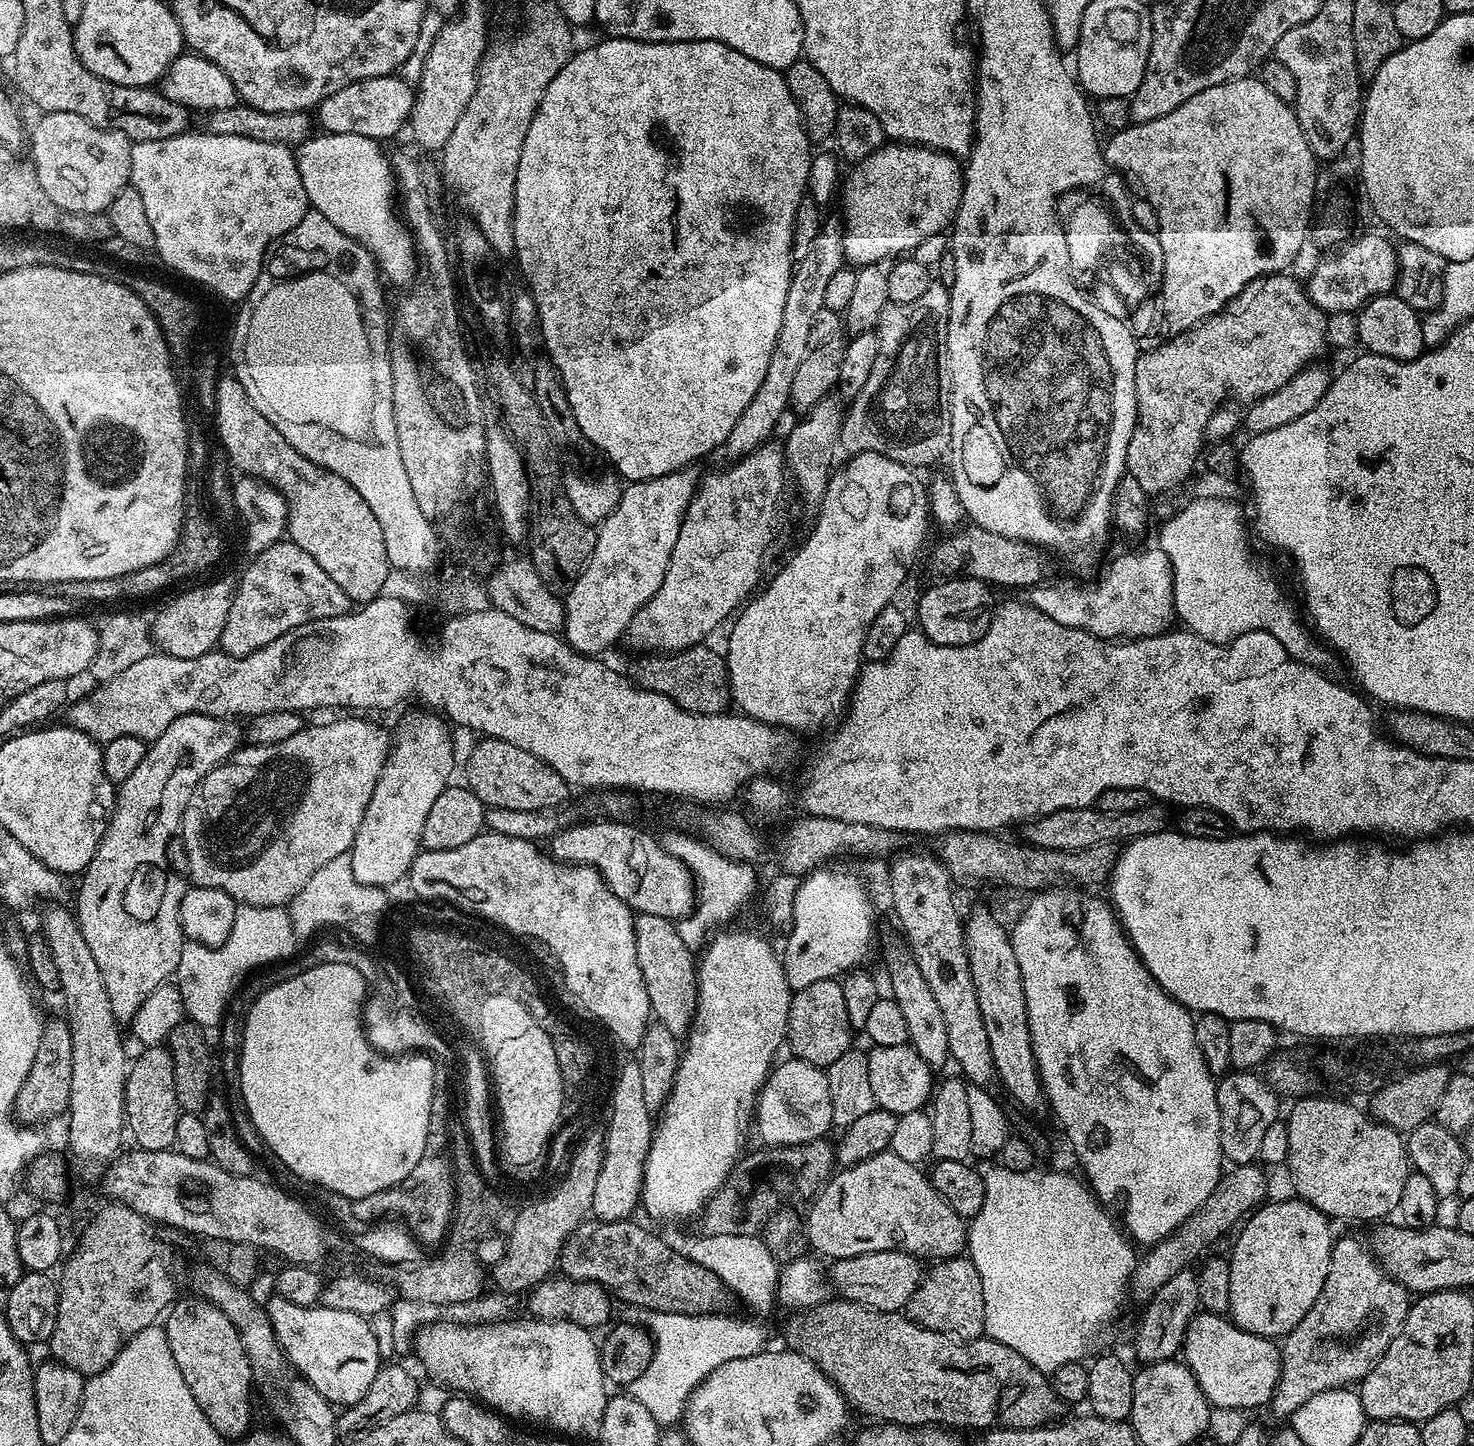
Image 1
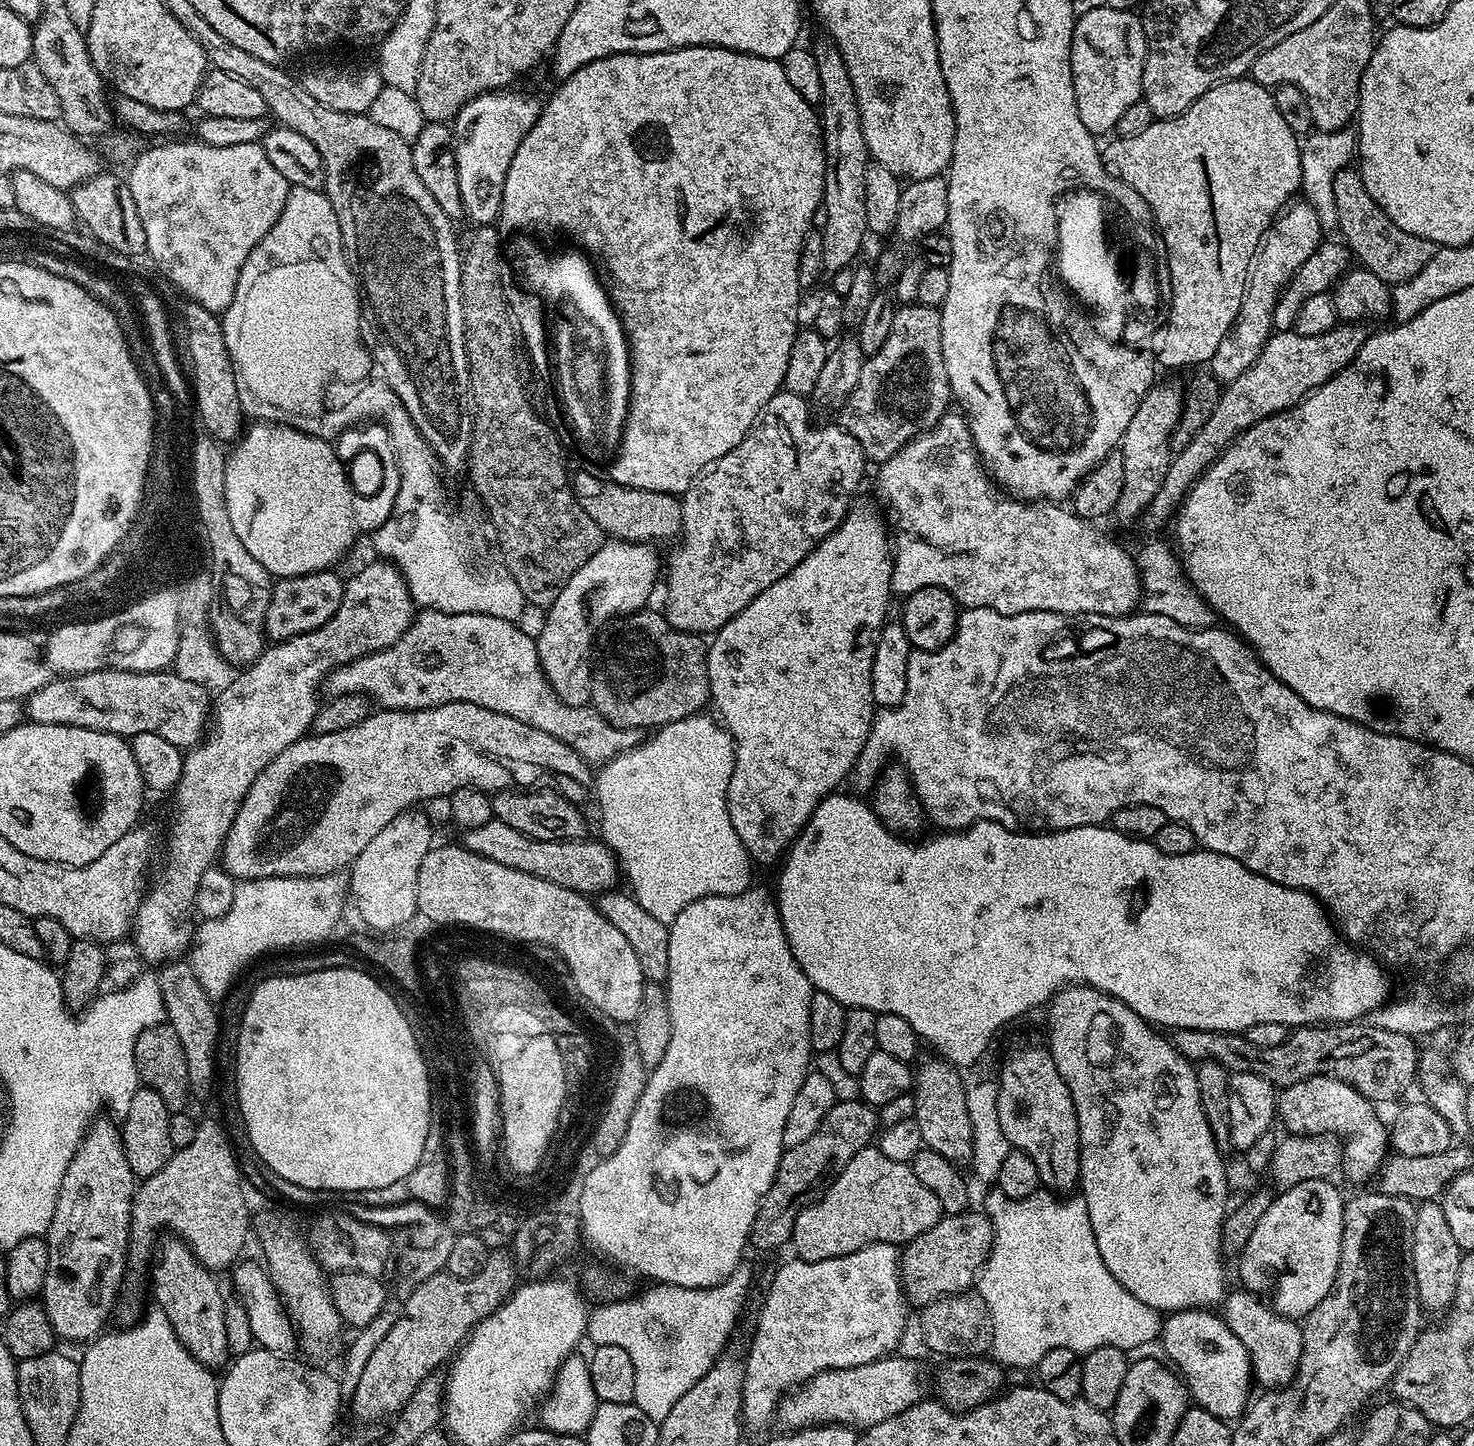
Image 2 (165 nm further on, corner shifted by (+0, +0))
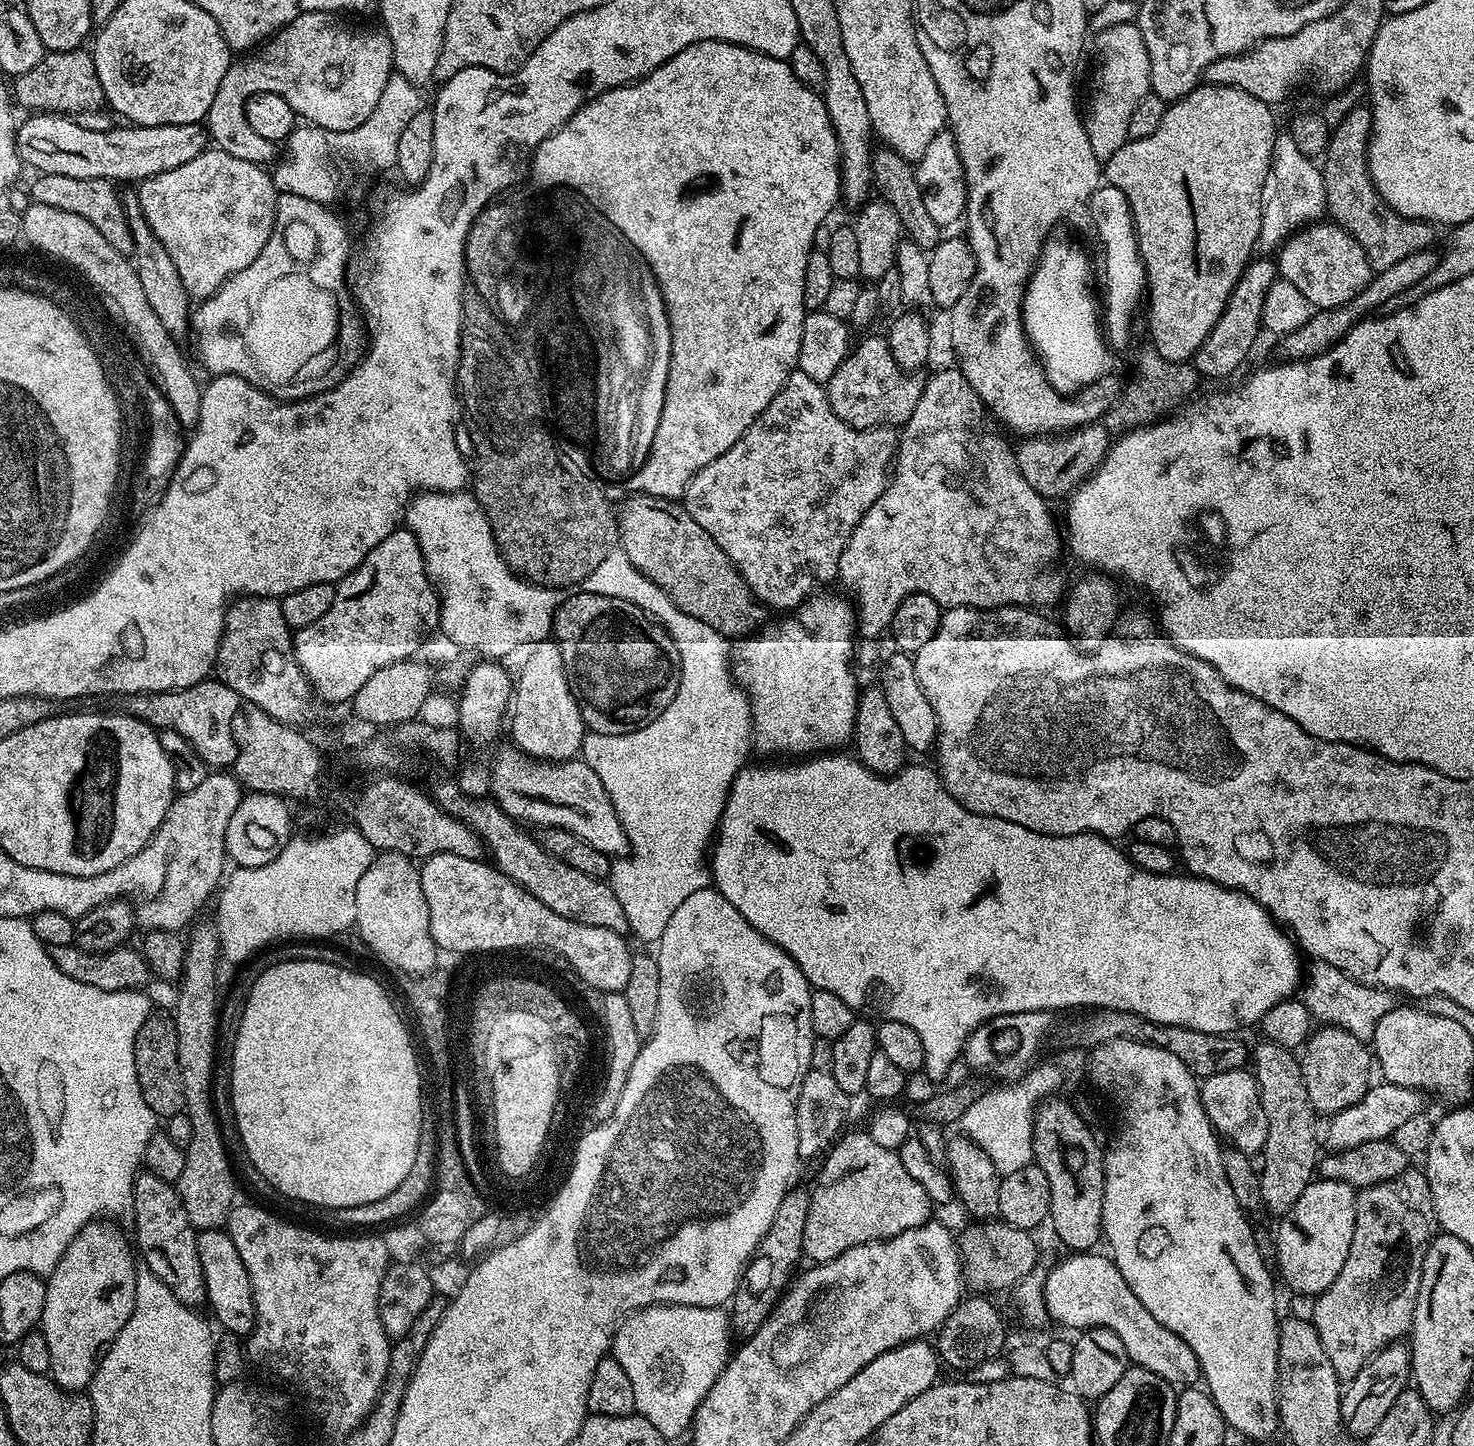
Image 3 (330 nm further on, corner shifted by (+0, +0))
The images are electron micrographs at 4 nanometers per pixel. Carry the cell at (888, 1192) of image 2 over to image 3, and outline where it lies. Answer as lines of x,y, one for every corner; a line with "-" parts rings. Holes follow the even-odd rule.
847,1131
823,1160
816,1185
810,1188
810,1214
806,1214
806,1230
802,1233
804,1256
809,1261
824,1264
854,1246
888,1240
929,1223
934,1205
926,1190
902,1166
899,1151
878,1146
867,1131

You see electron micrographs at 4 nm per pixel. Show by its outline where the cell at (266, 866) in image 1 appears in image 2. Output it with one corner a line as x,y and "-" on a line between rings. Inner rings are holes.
450,702
437,708
423,708
413,712
376,710
365,720
358,722
358,726
350,726
350,730
338,730
334,734
322,734
321,736
315,734
303,736
298,742
286,746
286,750
282,750
282,754
278,754
278,758
274,758
274,762
270,762
270,766
266,766
266,770
262,770
262,774
258,774
258,778
254,778
246,798
240,803
240,809
234,818
232,828
228,831
232,836
232,844
223,846
228,850
227,864
232,864
232,868
236,868
236,872
244,872
244,868
248,868
248,872
275,872
277,876
325,876
331,872
344,872
355,862
358,854
362,854
362,850
366,850
366,846
370,846
370,841
385,826
390,826
390,822
394,822
394,818
398,818
398,814
423,805
420,804
423,800
436,800
439,796
447,798
452,795
454,790
463,788
476,788
479,792
489,794
515,788
528,790
539,785
536,783
544,779
560,784
556,785
560,795
580,806
583,805
582,802
587,796
589,799
590,789
594,784
594,772
588,761
577,754
569,744
554,738
554,734
546,734
546,730
526,726
526,722
518,722
518,718
510,718
510,714
498,714
494,710
486,710
486,706
474,706
474,702
-
303,768
304,776
296,776
-
268,816
276,816
276,820
272,820
272,824
268,824
268,832
272,832
272,836
268,836
268,848
272,848
272,852
264,852
264,856
272,856
272,860
260,860
260,864
256,864
256,848
252,848
252,840
256,840
256,836
260,836
260,832
264,832
264,820
268,820

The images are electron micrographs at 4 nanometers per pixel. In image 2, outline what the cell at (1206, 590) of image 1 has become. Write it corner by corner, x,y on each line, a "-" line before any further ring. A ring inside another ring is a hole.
1152,540
1144,544
1140,552
1135,553
1136,568
1140,572
1140,595
1145,612
1162,614
1162,618
1170,618
1187,628
1211,628
1218,617
1208,602
1202,599
1192,587
1180,563
1179,555
1171,543
1163,544
1160,540

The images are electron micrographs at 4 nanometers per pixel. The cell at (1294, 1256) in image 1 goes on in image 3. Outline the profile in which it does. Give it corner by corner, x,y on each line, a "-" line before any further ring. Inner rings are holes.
1313,1179
1302,1198
1283,1217
1276,1228
1276,1268
1280,1276
1296,1292
1315,1298
1325,1292
1338,1278
1342,1262
1350,1254
1350,1242
1354,1238
1357,1189
1346,1182

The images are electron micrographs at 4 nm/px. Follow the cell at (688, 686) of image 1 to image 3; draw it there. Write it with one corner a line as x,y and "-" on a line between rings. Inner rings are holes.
587,590
565,595
552,619
551,635
562,654
564,678
588,732
626,734
654,722
674,698
680,685
680,655
670,634
657,620
626,598
594,594

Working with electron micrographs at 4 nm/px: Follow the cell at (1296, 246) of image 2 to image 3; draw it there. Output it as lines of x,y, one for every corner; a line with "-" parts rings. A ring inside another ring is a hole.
1277,135
1272,151
1272,161
1262,186
1259,247
1279,249
1288,237
1295,236
1301,228
1319,221
1325,215
1327,206
1324,173
1318,167
1317,161
1306,158
1306,154
1298,151
1292,136

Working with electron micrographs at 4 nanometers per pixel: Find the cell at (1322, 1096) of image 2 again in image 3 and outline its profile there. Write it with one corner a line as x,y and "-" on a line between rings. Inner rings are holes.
1320,1026
1302,1049
1300,1069
1312,1109
1318,1114
1331,1114
1354,1106
1367,1094
1374,1080
1374,1056
1369,1045
1354,1034
1336,1027

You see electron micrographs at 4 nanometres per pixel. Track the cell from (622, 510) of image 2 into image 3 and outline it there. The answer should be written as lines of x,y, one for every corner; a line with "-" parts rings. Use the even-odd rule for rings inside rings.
639,494
627,498
618,508
619,551
634,562
643,576
657,584
678,610
698,618
698,622
706,622
725,638
751,636
769,619
769,609
752,593
726,550
690,518
683,503

